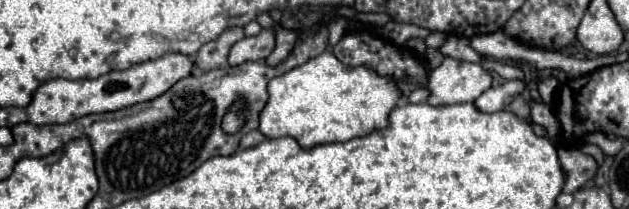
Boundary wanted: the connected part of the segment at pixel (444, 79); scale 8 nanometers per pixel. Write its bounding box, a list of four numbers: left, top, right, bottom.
[427,58,491,106]

